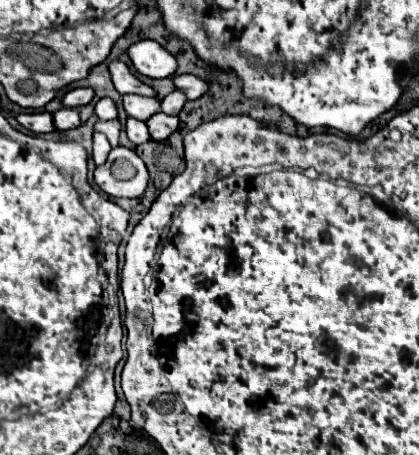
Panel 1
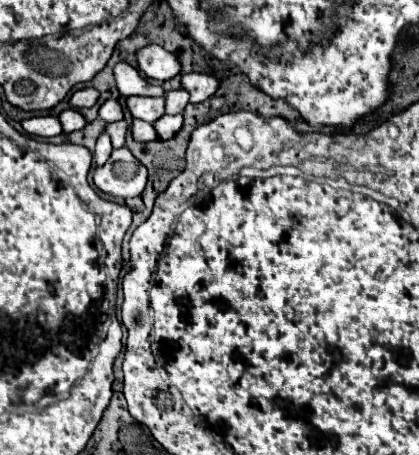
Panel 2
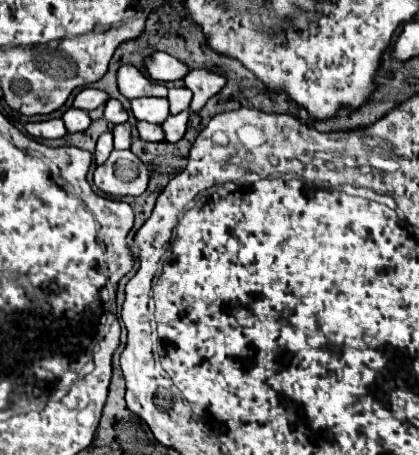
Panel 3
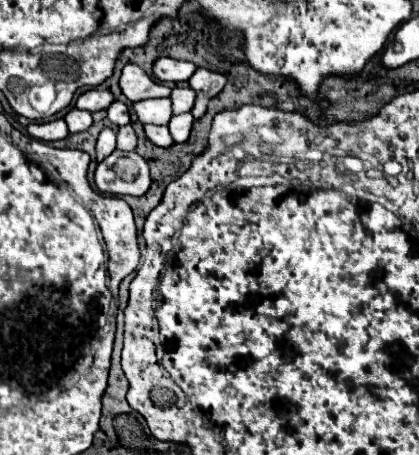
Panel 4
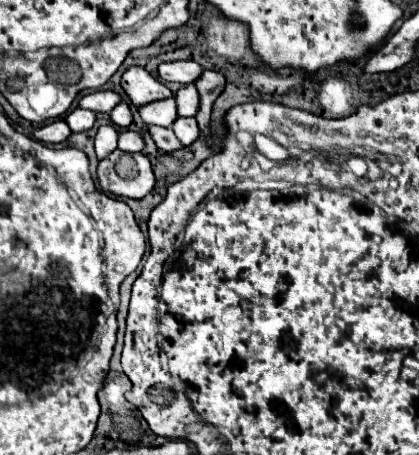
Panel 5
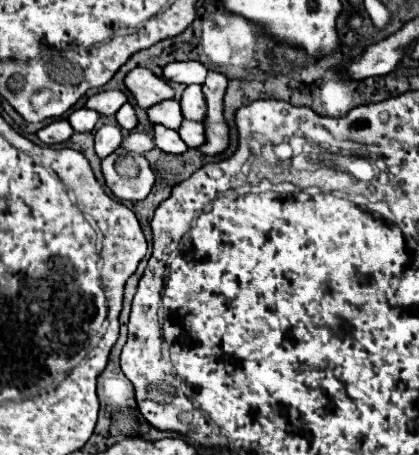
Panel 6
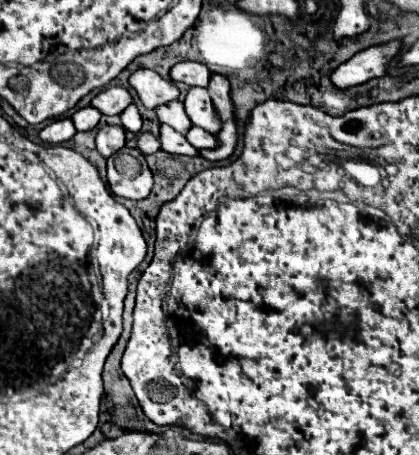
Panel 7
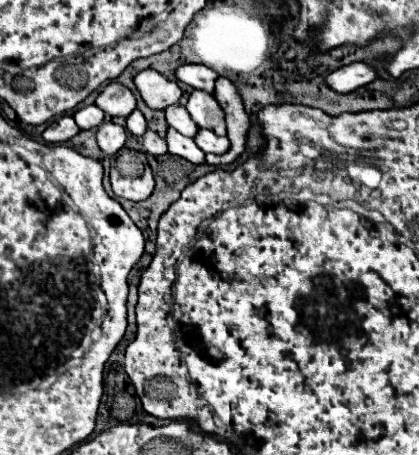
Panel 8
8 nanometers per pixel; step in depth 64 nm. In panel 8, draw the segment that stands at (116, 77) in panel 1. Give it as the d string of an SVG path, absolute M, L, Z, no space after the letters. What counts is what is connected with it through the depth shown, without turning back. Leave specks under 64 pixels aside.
M156 70L138 72L134 78L134 84L136 84L142 100L152 110L166 110L168 106L178 104L178 100L182 98L180 86Z

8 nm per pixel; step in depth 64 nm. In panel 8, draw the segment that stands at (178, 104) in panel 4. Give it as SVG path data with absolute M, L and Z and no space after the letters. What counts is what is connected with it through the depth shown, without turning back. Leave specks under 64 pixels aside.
M194 90L190 94L190 100L186 104L186 110L190 112L192 120L206 130L212 130L218 136L226 136L226 122L224 112L214 96L208 96L208 92Z

